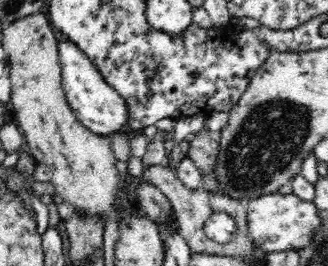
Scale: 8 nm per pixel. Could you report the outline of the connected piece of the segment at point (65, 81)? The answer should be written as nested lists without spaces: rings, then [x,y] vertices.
[[[63,37],[57,42],[61,67],[61,84],[68,106],[76,119],[92,133],[100,136],[111,136],[116,132],[126,131],[129,111],[125,99],[114,88],[104,81],[98,68],[90,62],[88,56],[80,51],[76,44],[65,41]]]

